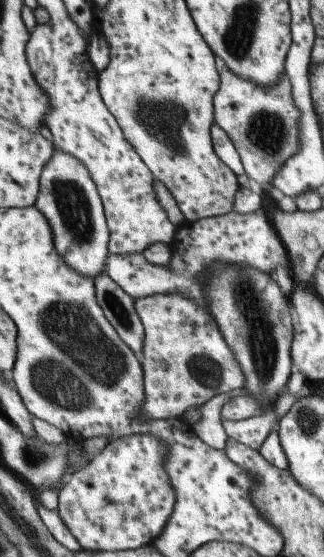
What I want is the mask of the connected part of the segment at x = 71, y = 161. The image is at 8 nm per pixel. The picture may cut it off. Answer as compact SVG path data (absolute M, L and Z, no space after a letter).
M60 150L56 151L56 155L52 158L52 161L45 167L44 173L40 178L40 193L36 202L36 207L45 215L45 218L49 221L49 226L53 231L54 236L54 245L56 246L56 251L64 258L65 264L67 266L71 265L72 269L79 273L81 276L85 278L97 278L106 272L106 266L108 258L110 257L109 243L110 243L110 230L108 229L108 220L106 217L106 212L104 211L104 203L102 202L102 198L99 196L97 192L96 184L94 180L91 178L90 172L88 168L81 162L78 161L74 156L70 154L61 152Z

